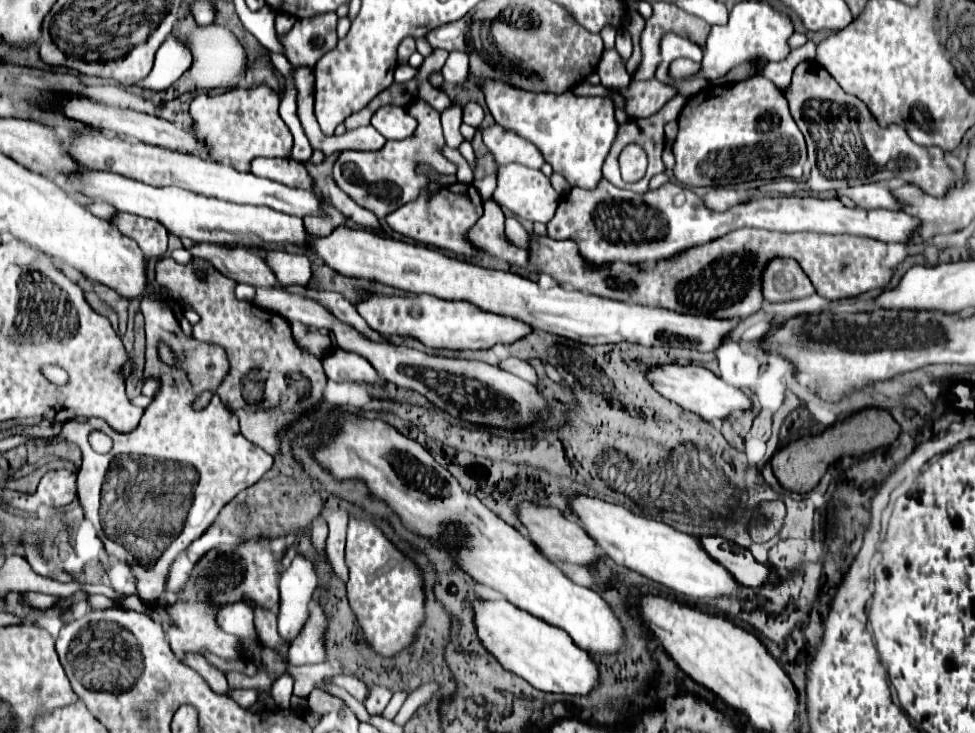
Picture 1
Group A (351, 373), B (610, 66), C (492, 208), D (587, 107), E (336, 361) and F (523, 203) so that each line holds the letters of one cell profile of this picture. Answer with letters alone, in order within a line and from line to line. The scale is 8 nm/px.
A E
B
C
D
F

